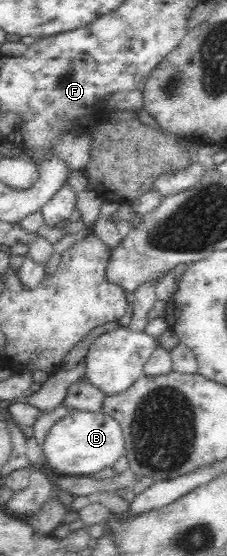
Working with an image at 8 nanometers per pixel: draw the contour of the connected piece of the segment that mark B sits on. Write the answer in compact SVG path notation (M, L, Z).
M73 411L53 424L42 444L43 464L53 473L65 476L92 476L113 464L124 455L124 436L121 425L101 412Z

